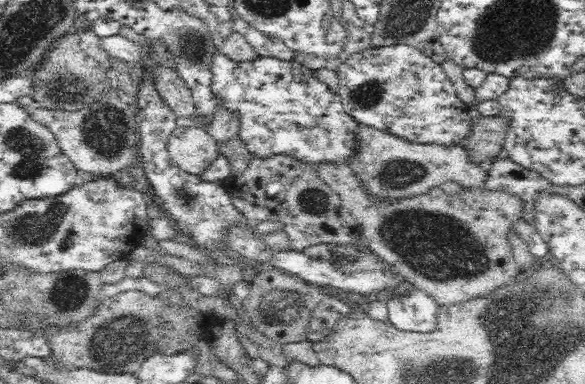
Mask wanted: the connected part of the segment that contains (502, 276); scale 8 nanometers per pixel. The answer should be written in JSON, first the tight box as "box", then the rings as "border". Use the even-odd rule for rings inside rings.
{"box":[317,161,523,306],"border":[[[347,161],[321,162],[317,166],[320,176],[344,202],[345,210],[355,217],[361,233],[369,241],[373,255],[393,267],[393,271],[404,281],[409,281],[417,289],[428,293],[439,306],[461,304],[486,296],[519,273],[519,265],[514,260],[508,239],[514,223],[523,215],[523,200],[517,196],[484,187],[467,188],[457,195],[447,195],[441,187],[436,186],[425,194],[401,201],[371,201],[361,190],[361,182],[357,180],[357,175]]]}

